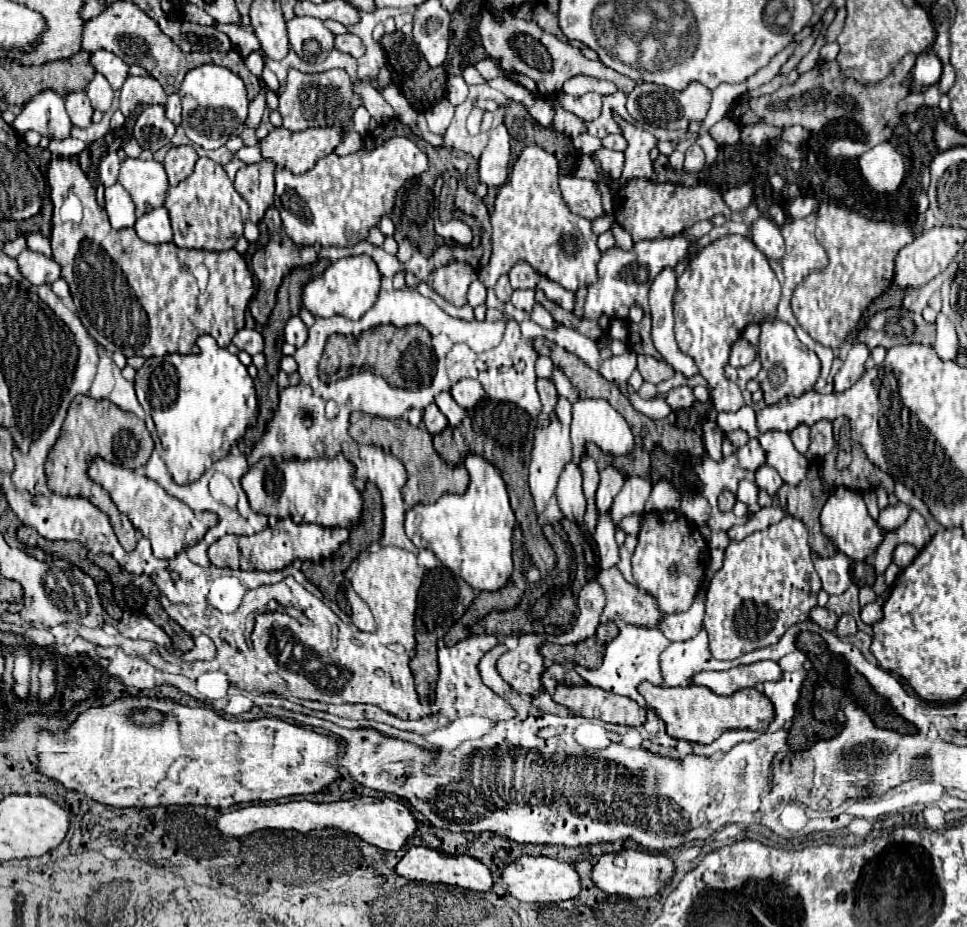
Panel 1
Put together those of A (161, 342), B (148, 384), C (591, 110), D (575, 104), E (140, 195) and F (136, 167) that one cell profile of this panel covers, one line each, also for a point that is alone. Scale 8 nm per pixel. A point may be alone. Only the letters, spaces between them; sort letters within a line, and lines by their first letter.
A
B
C D
E F

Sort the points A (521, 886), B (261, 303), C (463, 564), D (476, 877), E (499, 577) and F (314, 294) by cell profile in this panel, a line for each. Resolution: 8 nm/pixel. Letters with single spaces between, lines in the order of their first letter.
A
B
C E
D
F

